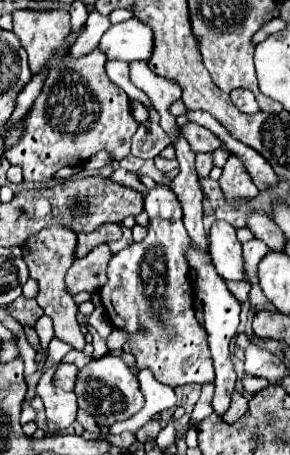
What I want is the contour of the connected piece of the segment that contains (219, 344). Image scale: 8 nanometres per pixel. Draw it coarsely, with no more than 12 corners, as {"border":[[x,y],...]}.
{"border":[[190,243],[186,261],[204,305],[216,389],[224,415],[237,380],[228,345],[240,303],[214,271],[208,247]]}

